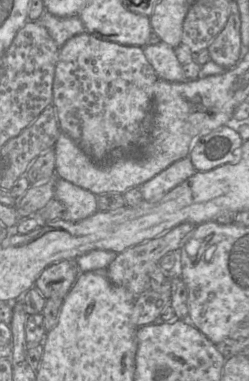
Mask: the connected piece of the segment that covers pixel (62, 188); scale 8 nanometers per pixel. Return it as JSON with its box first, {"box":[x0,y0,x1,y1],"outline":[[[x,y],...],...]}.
{"box":[54,177,98,222],"outline":[[[56,177],[54,180],[55,197],[66,208],[62,220],[78,222],[98,211],[97,195]]]}

